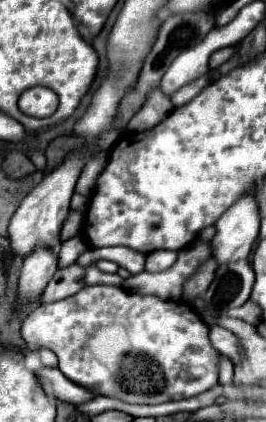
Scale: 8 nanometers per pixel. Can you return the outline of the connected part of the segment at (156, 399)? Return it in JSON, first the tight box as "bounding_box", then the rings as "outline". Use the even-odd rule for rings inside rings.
{"bounding_box":[22,286,218,404],"outline":[[[84,286],[78,294],[74,294],[70,298],[64,298],[62,302],[52,302],[52,304],[46,304],[46,306],[38,306],[34,312],[30,312],[26,316],[26,320],[22,324],[22,338],[26,340],[26,344],[52,350],[58,356],[58,370],[68,380],[72,380],[78,386],[84,386],[84,388],[92,390],[98,396],[116,398],[116,400],[122,400],[122,402],[128,402],[128,404],[162,404],[162,402],[170,402],[170,400],[192,398],[192,396],[198,396],[198,394],[210,390],[218,382],[218,372],[216,372],[218,352],[210,344],[208,332],[210,332],[210,328],[204,324],[204,320],[194,312],[194,308],[188,302],[162,300],[158,296],[142,296],[142,294],[134,294],[130,290],[124,290],[120,286]]]}

